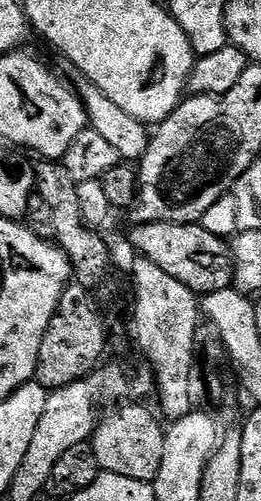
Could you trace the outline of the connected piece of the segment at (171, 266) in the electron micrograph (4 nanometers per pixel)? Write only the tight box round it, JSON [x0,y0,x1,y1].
[131,222,235,294]

